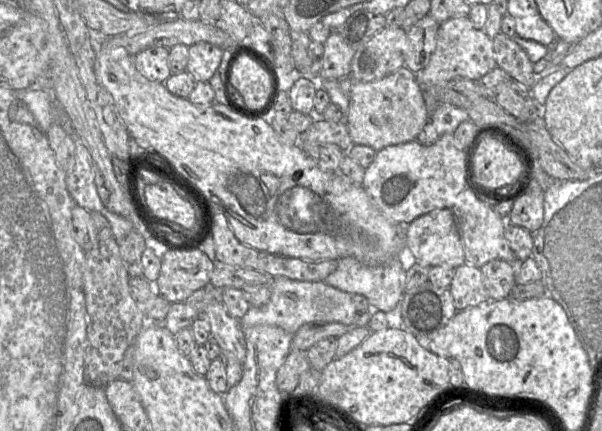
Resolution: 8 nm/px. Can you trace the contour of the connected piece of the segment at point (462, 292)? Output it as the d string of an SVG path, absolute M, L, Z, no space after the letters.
M467 263L455 268L453 280L448 289L457 311L466 310L490 300L480 269Z

